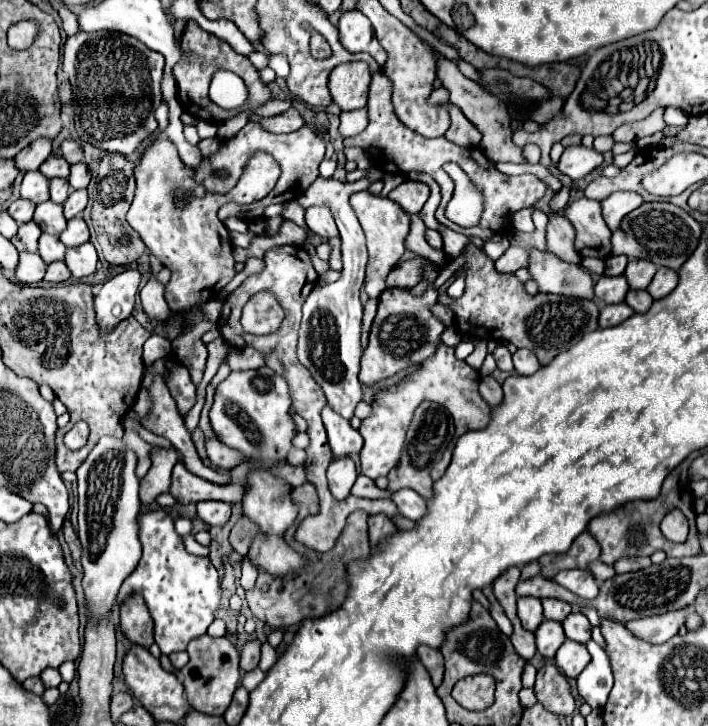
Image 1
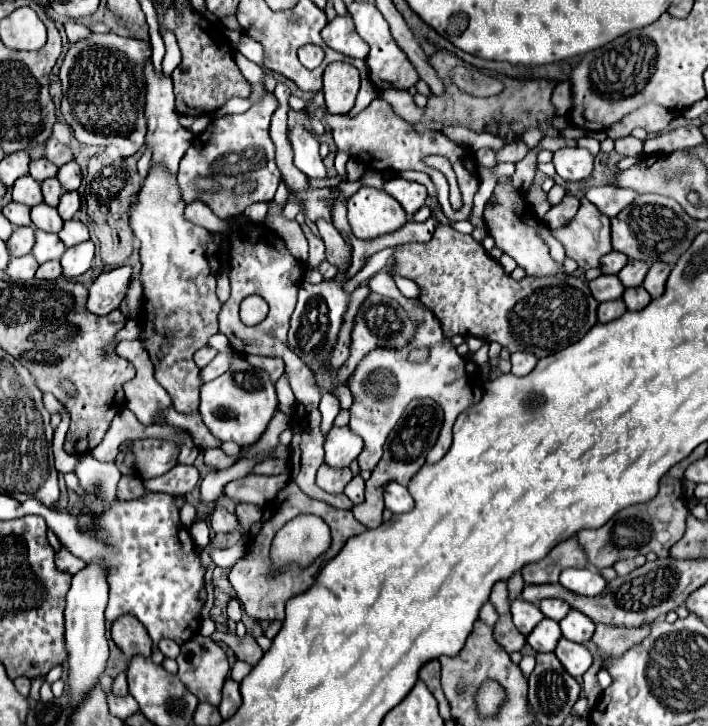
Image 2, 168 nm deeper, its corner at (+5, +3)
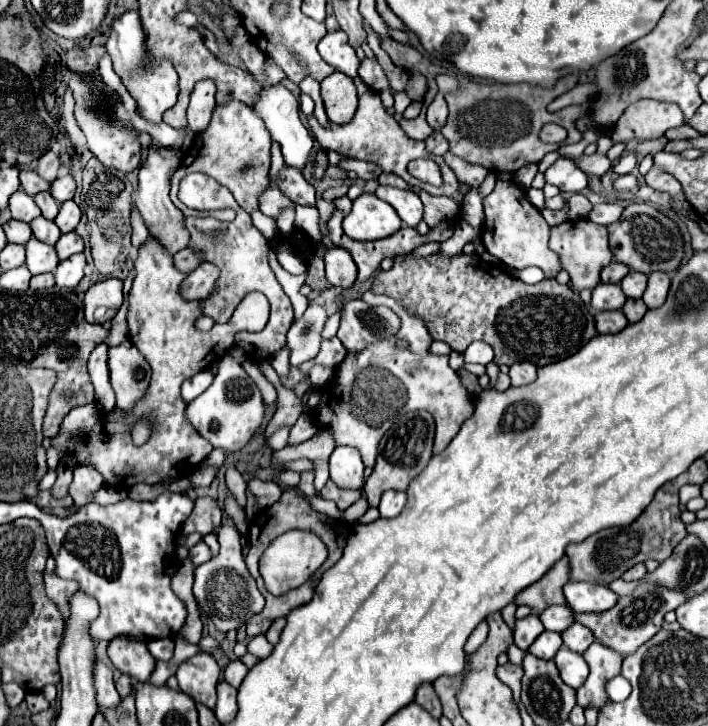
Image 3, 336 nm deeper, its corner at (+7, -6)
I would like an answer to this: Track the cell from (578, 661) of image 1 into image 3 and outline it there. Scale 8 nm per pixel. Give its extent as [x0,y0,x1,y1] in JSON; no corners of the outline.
[553,647,589,689]

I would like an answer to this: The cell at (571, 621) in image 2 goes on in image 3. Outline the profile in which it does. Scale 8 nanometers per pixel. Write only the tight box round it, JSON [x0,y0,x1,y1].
[561,623,595,653]

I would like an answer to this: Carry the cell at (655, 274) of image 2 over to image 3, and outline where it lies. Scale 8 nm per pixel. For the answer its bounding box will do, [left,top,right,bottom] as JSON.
[643,273,671,309]

